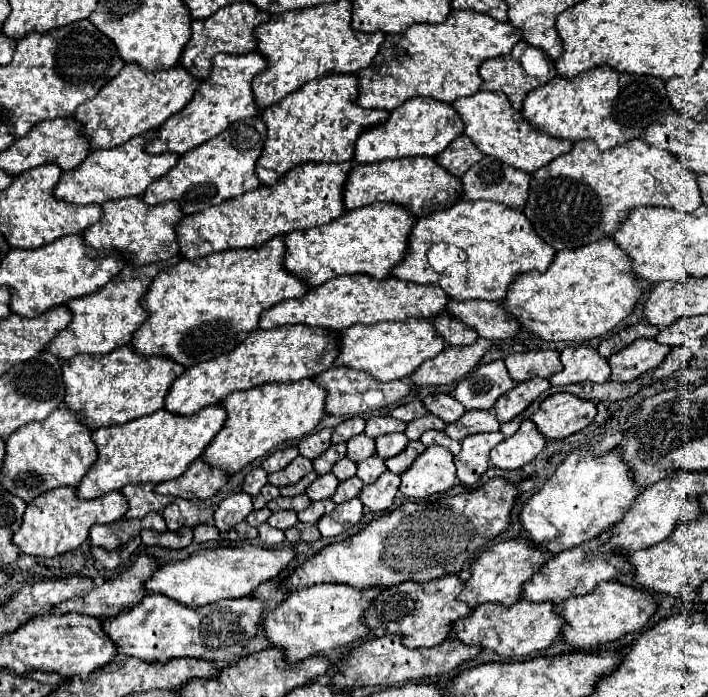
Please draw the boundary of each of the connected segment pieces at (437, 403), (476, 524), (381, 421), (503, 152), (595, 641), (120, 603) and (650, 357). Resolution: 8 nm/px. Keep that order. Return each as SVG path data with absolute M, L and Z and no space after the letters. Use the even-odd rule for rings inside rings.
M438 392L438 394L432 394L432 396L426 396L424 398L424 406L428 412L432 412L434 416L442 418L444 422L456 422L464 412L466 408L450 394L444 394L444 392Z
M492 478L484 486L460 496L442 496L428 502L404 502L396 510L374 518L354 536L330 544L298 566L284 588L298 590L320 582L350 584L354 588L396 586L402 582L428 582L462 570L464 562L478 554L490 540L506 532L518 500L518 486L504 478Z
M370 416L366 420L366 430L364 434L370 438L378 438L382 434L390 434L390 432L404 432L406 424L402 420L394 420L392 416Z
M480 90L468 98L458 98L452 106L464 122L464 134L472 138L472 142L478 146L480 152L494 156L528 174L546 166L554 158L570 152L572 148L570 140L556 140L552 136L546 136L546 132L532 128L532 124L516 108L512 108L508 96L502 92Z
M614 580L614 582L598 584L592 594L574 596L574 598L568 598L566 602L556 604L556 610L566 620L564 640L574 648L592 648L592 646L622 638L628 632L640 632L656 614L658 604L646 590L626 586Z
M148 554L144 556L138 556L132 566L118 574L116 578L110 578L106 580L102 586L98 586L96 590L92 590L90 594L82 596L82 598L74 598L74 600L66 600L62 604L56 604L54 606L54 614L66 614L66 612L76 612L76 614L88 614L88 616L100 616L100 618L108 618L108 616L116 616L118 612L126 610L128 606L132 604L138 604L144 600L144 596L148 594L146 590L146 580L154 574L154 570L160 568L160 562ZM126 606L126 608L124 608Z
M652 338L634 340L630 346L626 346L620 352L614 352L608 358L610 368L612 368L610 380L616 380L616 382L634 380L640 374L644 374L646 370L660 366L666 360L666 356L670 354L670 350L672 350L670 346L658 344Z

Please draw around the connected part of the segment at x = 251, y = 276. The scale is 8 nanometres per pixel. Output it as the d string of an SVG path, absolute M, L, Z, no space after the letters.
M284 236L256 248L214 252L198 260L182 260L174 268L160 270L144 298L150 318L138 328L132 344L144 356L162 354L190 368L234 350L258 328L262 312L286 298L300 298L308 284L290 276L284 266Z

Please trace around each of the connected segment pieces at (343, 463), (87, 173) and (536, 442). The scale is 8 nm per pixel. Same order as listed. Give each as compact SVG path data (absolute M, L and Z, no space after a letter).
M342 458L342 460L338 460L338 464L334 464L332 474L338 480L346 480L346 478L350 478L350 476L356 474L356 464L350 458Z
M150 130L148 134L142 136L134 136L132 140L128 140L126 144L118 146L118 148L110 148L110 150L94 150L88 154L88 158L74 170L64 172L58 188L54 190L56 198L72 202L72 204L104 204L108 200L118 200L118 198L130 198L130 196L142 196L144 190L158 180L160 176L164 176L168 170L172 170L180 156L176 154L148 154L146 152L146 144L156 138L158 130Z
M524 420L518 432L496 448L492 448L492 464L496 468L516 470L528 462L532 462L544 450L544 436L532 424L532 420Z

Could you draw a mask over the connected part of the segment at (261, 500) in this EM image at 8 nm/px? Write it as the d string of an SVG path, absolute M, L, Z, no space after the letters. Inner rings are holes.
M266 484L266 488L262 488L262 492L254 498L254 508L260 510L260 508L264 508L274 498L278 498L278 488L274 488L272 484Z

